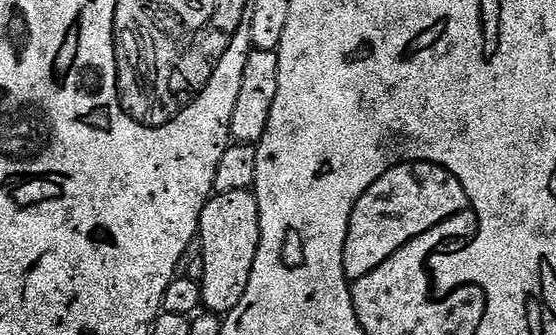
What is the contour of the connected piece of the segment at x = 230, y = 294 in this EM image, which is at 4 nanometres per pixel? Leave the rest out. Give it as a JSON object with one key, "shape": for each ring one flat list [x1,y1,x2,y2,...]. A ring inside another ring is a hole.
{"shape":[[253,190,211,195,198,222,197,238,204,253,204,277,200,281,202,307,225,317,240,305,240,297,248,289,248,277,252,277,252,265,260,245,260,209]]}

